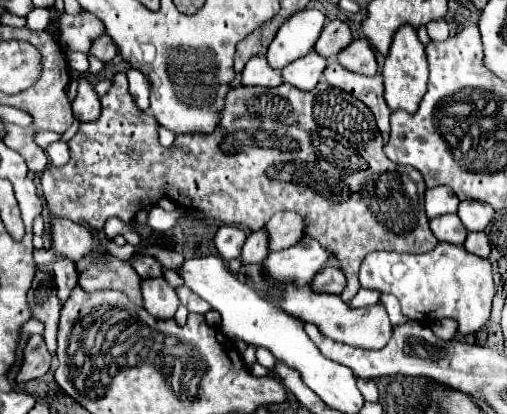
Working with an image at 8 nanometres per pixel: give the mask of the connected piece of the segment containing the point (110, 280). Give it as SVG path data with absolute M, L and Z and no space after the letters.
M106 256L104 266L90 266L80 274L80 288L86 292L98 292L98 290L120 290L124 292L136 306L142 306L142 294L140 294L140 282L142 278L136 274L136 270L122 260L116 260L112 256Z

